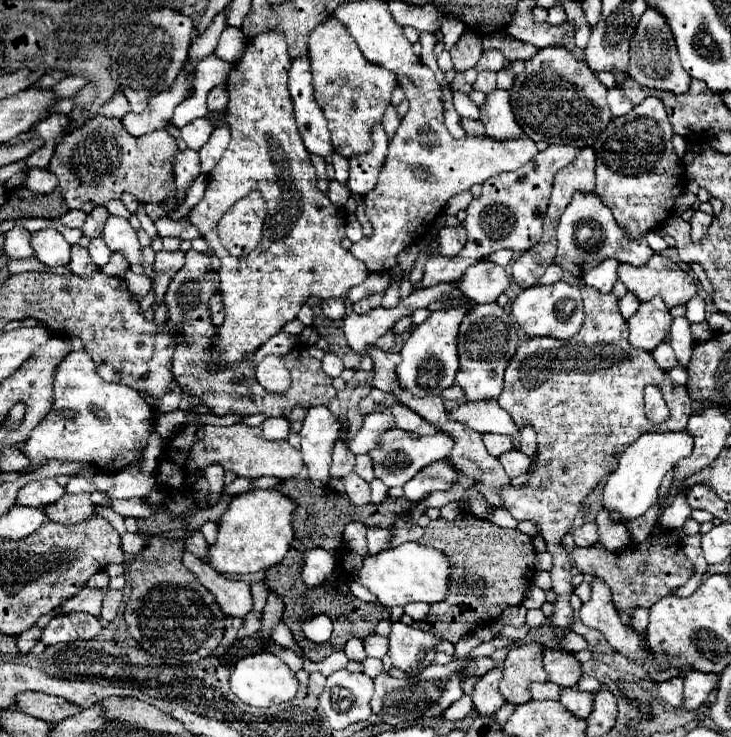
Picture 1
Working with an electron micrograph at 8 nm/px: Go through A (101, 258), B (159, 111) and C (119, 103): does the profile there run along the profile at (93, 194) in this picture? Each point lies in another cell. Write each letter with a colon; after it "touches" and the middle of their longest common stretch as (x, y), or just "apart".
A: apart
B: touches (138, 136)
C: touches (108, 116)

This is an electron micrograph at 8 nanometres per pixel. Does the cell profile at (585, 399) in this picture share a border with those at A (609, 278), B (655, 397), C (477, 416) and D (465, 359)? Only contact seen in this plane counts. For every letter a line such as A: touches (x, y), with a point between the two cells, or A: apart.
A: touches (598, 289)
B: touches (663, 399)
C: touches (508, 413)
D: touches (506, 368)

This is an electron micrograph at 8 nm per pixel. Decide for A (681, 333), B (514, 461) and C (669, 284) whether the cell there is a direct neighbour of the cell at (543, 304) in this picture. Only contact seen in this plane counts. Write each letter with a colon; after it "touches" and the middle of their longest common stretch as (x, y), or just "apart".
A: apart
B: apart
C: apart

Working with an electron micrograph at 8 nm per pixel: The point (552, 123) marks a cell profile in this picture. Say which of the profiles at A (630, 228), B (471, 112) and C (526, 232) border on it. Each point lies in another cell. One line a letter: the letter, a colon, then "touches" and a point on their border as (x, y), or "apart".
A: touches (602, 131)
B: apart
C: touches (566, 144)

